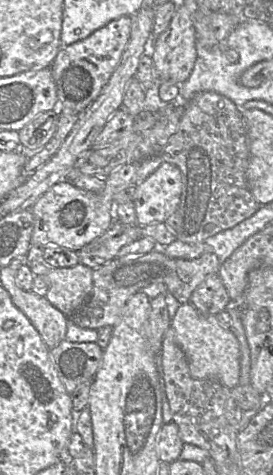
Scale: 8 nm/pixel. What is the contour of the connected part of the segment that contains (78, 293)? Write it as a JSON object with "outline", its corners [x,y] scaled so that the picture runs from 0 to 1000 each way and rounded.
{"outline":[[[99,549],[92,558],[114,566],[121,579],[150,579],[176,587],[165,627],[245,667],[293,651],[333,617],[341,566],[304,556],[194,564],[165,552]]]}

